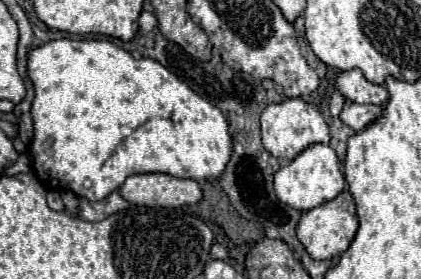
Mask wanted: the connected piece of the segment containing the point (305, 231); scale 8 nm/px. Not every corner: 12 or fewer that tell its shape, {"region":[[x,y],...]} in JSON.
{"region":[[348,190],[304,212],[298,240],[314,260],[348,250],[358,230]]}

